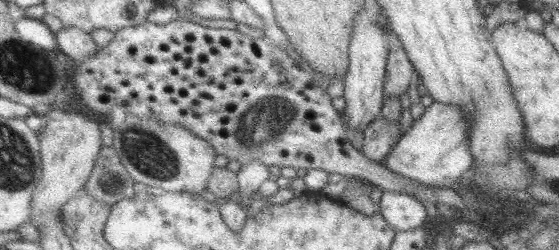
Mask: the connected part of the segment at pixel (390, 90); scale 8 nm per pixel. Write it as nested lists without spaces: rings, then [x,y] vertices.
[[[388,31],[387,34],[390,35],[390,50],[388,50],[387,74],[384,78],[383,96],[384,101],[388,97],[397,98],[398,101],[400,94],[406,92],[406,88],[415,72],[396,34],[391,31]]]

